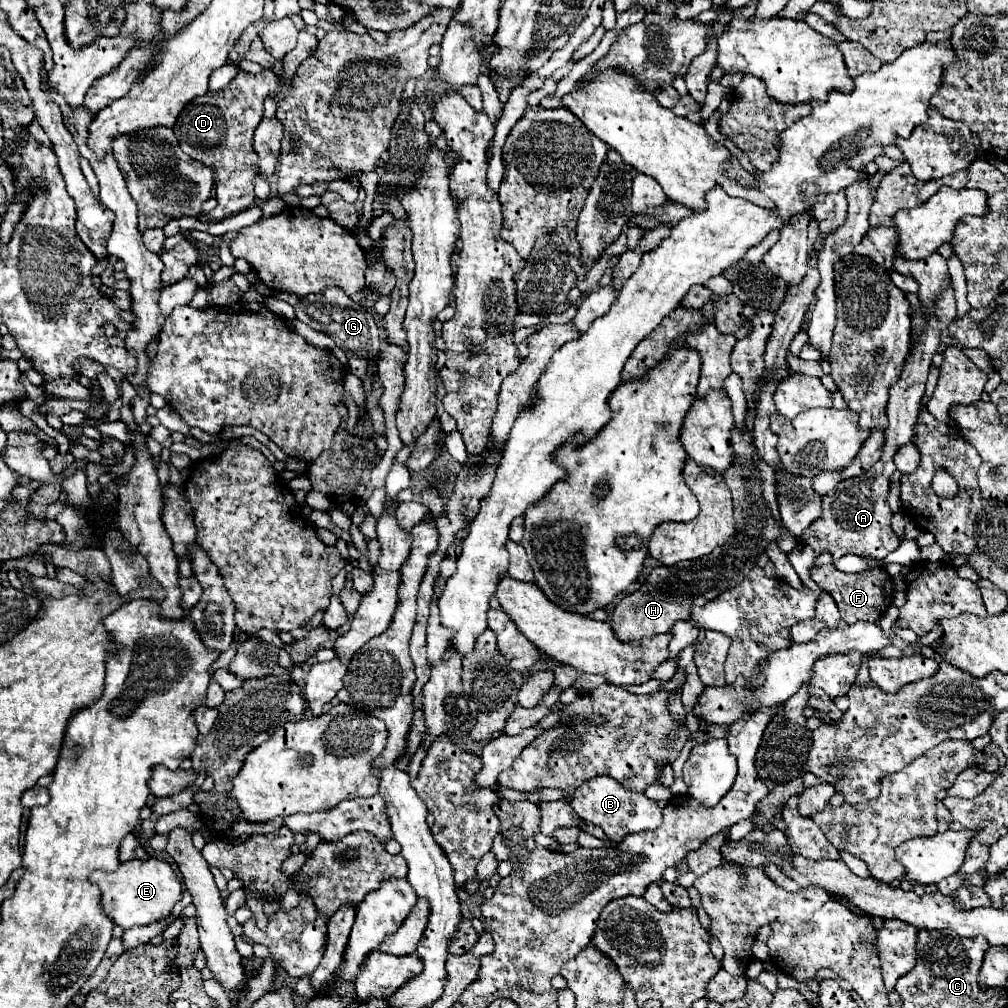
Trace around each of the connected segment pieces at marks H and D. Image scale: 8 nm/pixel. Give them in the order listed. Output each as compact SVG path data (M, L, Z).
M732 430L732 446L734 446L734 464L732 468L728 468L724 472L724 480L728 482L728 488L732 490L732 498L734 498L734 520L736 520L736 534L734 538L728 540L726 546L722 546L720 552L712 552L704 558L696 558L696 560L688 560L688 562L678 562L678 564L672 564L672 566L658 566L652 570L652 574L648 576L646 584L642 584L640 590L632 592L632 594L626 594L622 596L616 606L612 608L610 612L610 618L608 618L608 624L612 626L616 638L620 642L638 642L642 640L642 636L646 638L652 638L654 634L664 634L668 632L676 620L688 620L690 616L690 610L694 606L702 606L706 602L710 602L712 598L716 598L718 594L722 594L724 590L730 590L732 586L740 584L748 572L754 568L754 562L760 554L764 554L764 548L770 544L770 542L776 542L778 548L782 552L792 552L796 548L796 538L792 538L792 534L788 534L788 530L782 530L776 520L772 518L768 506L766 506L766 500L762 498L762 486L760 486L760 478L756 478L756 470L754 470L754 446L750 444L750 438L748 438L748 432L746 430Z
M238 70L234 80L218 90L208 92L204 96L194 98L174 124L176 136L180 138L180 148L204 162L210 168L216 168L216 200L218 206L208 214L212 222L230 218L254 204L254 178L256 178L256 152L252 150L252 136L256 126L262 120L264 100L270 90L276 88L276 76L272 70L262 70L258 74L250 74Z

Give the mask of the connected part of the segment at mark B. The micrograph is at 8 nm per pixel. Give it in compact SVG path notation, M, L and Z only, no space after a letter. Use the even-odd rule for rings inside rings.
M596 776L596 778L584 782L584 786L580 786L572 794L570 806L584 822L592 822L592 824L600 826L604 830L604 834L608 836L608 840L612 840L616 844L622 842L624 836L628 836L628 834L656 830L662 822L662 810L658 808L658 804L654 800L650 800L644 792L626 790L618 780L614 780L610 776Z

